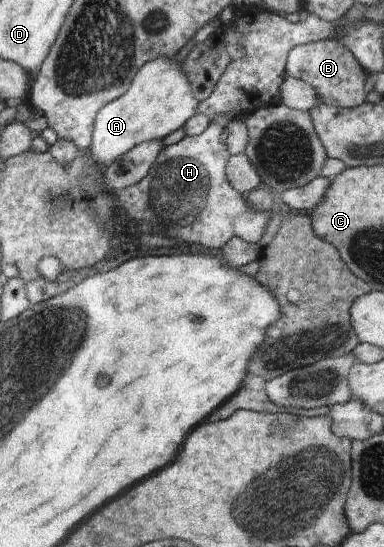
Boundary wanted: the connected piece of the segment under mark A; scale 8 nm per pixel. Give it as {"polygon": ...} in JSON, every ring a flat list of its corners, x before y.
{"polygon":[[161,56,143,64,143,68,139,68,139,72,133,77,127,92,108,102,97,112,88,149,95,162,107,166,138,144,161,141,171,132,182,128,197,113,199,102,193,98,189,80,181,68,182,65,174,59]]}

